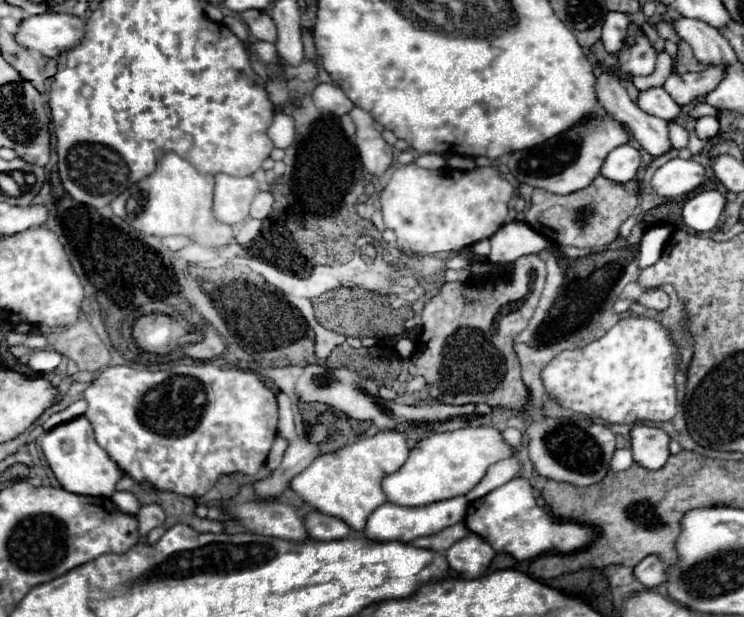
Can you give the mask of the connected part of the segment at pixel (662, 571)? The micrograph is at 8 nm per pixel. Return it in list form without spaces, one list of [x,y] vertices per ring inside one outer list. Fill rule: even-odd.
[[[646,557],[634,567],[634,577],[648,589],[666,581],[666,565],[658,557]]]

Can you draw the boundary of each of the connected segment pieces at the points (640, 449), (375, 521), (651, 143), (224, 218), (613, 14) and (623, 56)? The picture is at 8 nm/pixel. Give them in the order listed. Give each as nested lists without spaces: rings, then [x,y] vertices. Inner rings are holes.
[[[634,425],[630,429],[632,453],[636,461],[646,469],[660,469],[668,459],[668,433],[650,425]]]
[[[466,497],[446,499],[446,501],[426,505],[426,507],[400,507],[400,505],[384,503],[384,505],[376,507],[370,513],[362,535],[372,539],[372,541],[402,541],[402,543],[408,543],[408,541],[412,541],[416,537],[432,535],[432,533],[438,533],[438,531],[442,531],[442,529],[446,529],[450,525],[456,525],[456,523],[464,521],[466,505],[468,505]]]
[[[602,73],[602,75],[598,77],[598,83],[596,83],[596,95],[598,95],[600,105],[602,105],[616,121],[620,121],[622,125],[626,125],[626,127],[632,131],[634,139],[636,139],[636,141],[642,145],[642,149],[646,149],[650,155],[658,157],[658,155],[664,155],[668,149],[672,149],[672,145],[670,145],[670,141],[668,141],[668,125],[666,125],[666,121],[664,121],[664,119],[658,119],[658,117],[654,117],[654,115],[650,115],[650,113],[646,113],[646,111],[642,111],[642,109],[638,109],[638,105],[628,97],[626,89],[624,89],[622,83],[618,81],[618,75],[614,75],[614,73]]]
[[[226,173],[216,175],[212,213],[218,221],[236,225],[248,217],[250,203],[258,193],[258,185],[252,177],[232,177]]]
[[[610,11],[604,19],[604,27],[602,27],[602,45],[608,53],[618,53],[620,47],[624,45],[626,39],[626,29],[628,29],[630,19],[624,13],[618,11]]]
[[[640,33],[636,37],[636,43],[632,47],[624,47],[622,53],[618,55],[620,59],[620,69],[630,75],[650,75],[656,65],[656,51],[650,45],[648,37]]]

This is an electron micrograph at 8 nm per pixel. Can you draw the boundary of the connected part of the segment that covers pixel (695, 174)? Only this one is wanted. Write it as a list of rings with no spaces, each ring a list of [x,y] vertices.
[[[670,159],[662,167],[658,167],[652,175],[650,187],[660,197],[678,197],[692,193],[706,177],[706,171],[696,161]]]

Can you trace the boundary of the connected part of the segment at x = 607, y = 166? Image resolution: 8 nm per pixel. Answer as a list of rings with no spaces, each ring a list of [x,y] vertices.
[[[620,145],[606,155],[600,175],[616,183],[626,183],[636,177],[638,167],[640,167],[640,153],[630,145]]]

